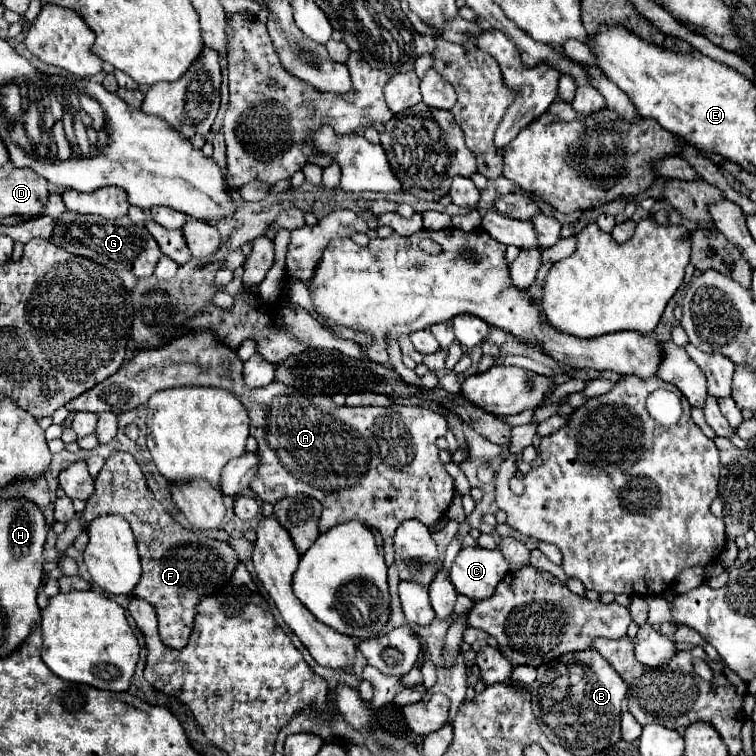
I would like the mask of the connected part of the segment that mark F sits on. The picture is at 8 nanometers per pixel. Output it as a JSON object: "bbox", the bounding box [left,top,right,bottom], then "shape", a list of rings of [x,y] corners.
{"bbox":[82,451,238,649],"shape":[[[114,451],[110,455],[94,485],[96,491],[86,501],[86,509],[82,513],[84,523],[108,513],[122,515],[130,523],[142,561],[142,575],[138,587],[134,587],[134,597],[150,601],[156,609],[162,643],[172,649],[184,647],[192,633],[196,603],[202,597],[212,595],[226,579],[232,577],[238,563],[236,551],[224,541],[204,533],[198,535],[196,531],[178,525],[154,499],[134,457],[124,451]]]}

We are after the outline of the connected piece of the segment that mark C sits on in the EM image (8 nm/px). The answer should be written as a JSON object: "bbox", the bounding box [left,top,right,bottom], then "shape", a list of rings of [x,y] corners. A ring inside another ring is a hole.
{"bbox":[450,547,508,601],"shape":[[[466,547],[458,553],[450,569],[450,579],[460,595],[470,597],[472,601],[482,601],[494,593],[494,587],[506,573],[508,563],[498,549]]]}

